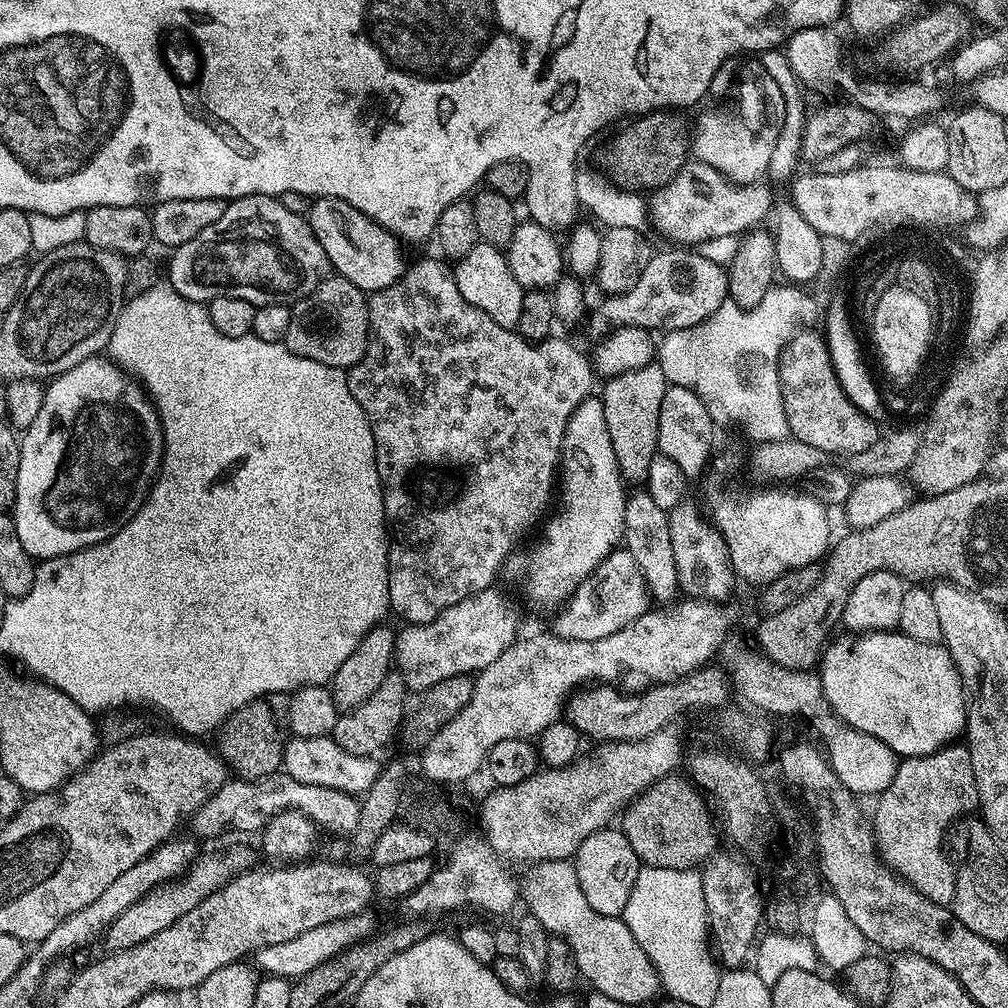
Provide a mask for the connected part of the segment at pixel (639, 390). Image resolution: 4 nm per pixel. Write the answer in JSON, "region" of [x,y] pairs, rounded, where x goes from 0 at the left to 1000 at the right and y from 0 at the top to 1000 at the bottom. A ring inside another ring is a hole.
{"region":[[[648,359],[612,373],[604,373],[598,380],[601,427],[605,427],[605,438],[609,438],[609,454],[615,469],[624,477],[642,477],[645,458],[653,450],[653,413],[664,379],[654,362]]]}

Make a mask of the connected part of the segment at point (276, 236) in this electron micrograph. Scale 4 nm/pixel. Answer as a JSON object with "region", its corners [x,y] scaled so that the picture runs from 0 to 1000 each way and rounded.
{"region":[[[237,194],[223,205],[220,216],[212,224],[204,224],[200,232],[188,236],[181,244],[170,247],[165,278],[181,296],[205,300],[212,296],[244,296],[252,303],[286,302],[300,298],[326,273],[327,263],[319,240],[312,236],[312,228],[303,215],[288,212],[273,194]]]}

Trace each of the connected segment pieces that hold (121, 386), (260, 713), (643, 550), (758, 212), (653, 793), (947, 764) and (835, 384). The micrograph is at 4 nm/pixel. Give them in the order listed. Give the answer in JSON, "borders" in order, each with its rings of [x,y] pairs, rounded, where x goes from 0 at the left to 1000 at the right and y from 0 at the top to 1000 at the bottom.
{"borders":[[[[102,352],[85,355],[85,359],[77,359],[77,363],[73,363],[62,370],[61,373],[47,378],[42,395],[42,408],[38,410],[38,415],[34,415],[34,419],[30,419],[28,425],[23,426],[19,438],[20,457],[18,458],[18,482],[16,483],[14,515],[18,522],[18,535],[21,536],[22,542],[26,542],[26,550],[30,550],[37,557],[58,554],[82,544],[88,544],[114,530],[123,521],[123,517],[139,503],[157,467],[158,456],[161,451],[159,415],[142,384],[133,380],[118,364],[115,364]]],[[[269,687],[257,690],[252,696],[240,700],[224,717],[218,719],[216,744],[222,755],[237,773],[252,775],[279,765],[282,756],[282,742],[286,739],[288,727],[287,688]]],[[[635,486],[628,492],[626,489],[620,495],[620,500],[618,543],[629,554],[629,558],[633,558],[646,594],[648,596],[669,594],[671,587],[676,586],[676,582],[669,556],[669,538],[665,536],[663,509],[657,506],[657,502],[649,499],[649,494],[645,494],[642,486]]],[[[689,157],[684,158],[664,183],[650,188],[646,194],[646,223],[675,244],[692,244],[704,236],[733,235],[751,225],[768,202],[768,198],[762,195],[758,181],[732,183],[708,169],[708,165],[700,165]]],[[[671,768],[659,770],[651,778],[640,782],[617,806],[619,830],[625,839],[629,839],[629,847],[633,847],[636,858],[644,861],[690,863],[711,844],[710,829],[706,826],[708,813],[699,791],[686,774],[674,774],[673,771]]],[[[945,736],[922,750],[903,750],[889,759],[887,776],[873,787],[867,809],[869,838],[879,857],[894,871],[908,879],[923,895],[943,898],[947,891],[949,858],[944,858],[942,850],[937,846],[937,828],[947,810],[952,810],[956,802],[967,803],[971,799],[970,780],[966,772],[966,760],[962,760],[962,748],[955,737]]],[[[813,328],[794,329],[779,344],[774,353],[774,375],[783,427],[789,436],[800,438],[800,442],[812,442],[812,446],[825,454],[840,454],[863,446],[875,432],[871,421],[840,394],[828,370],[818,334]]]]}

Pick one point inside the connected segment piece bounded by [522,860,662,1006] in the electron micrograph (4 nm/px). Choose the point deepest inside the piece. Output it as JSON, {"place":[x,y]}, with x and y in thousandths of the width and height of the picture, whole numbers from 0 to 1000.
{"place":[603,950]}

